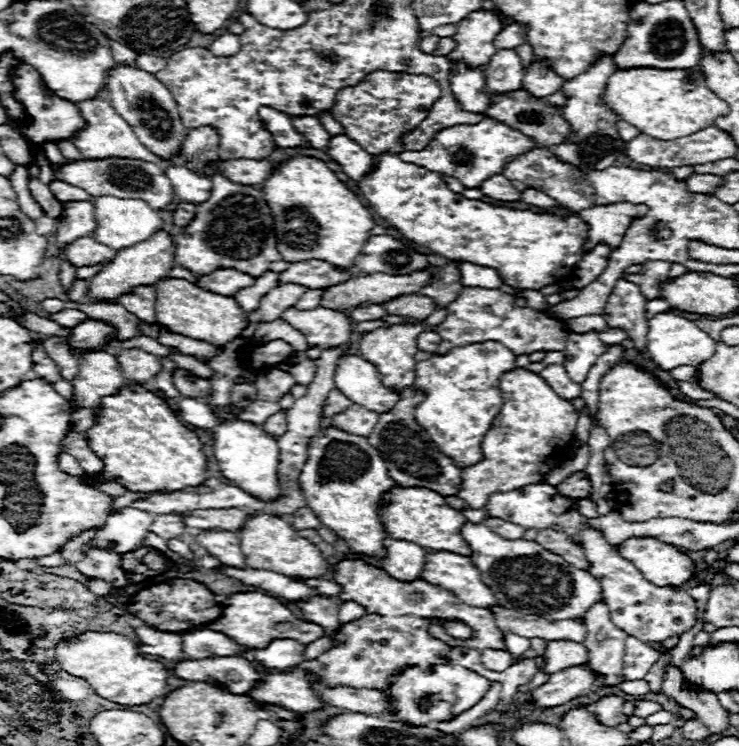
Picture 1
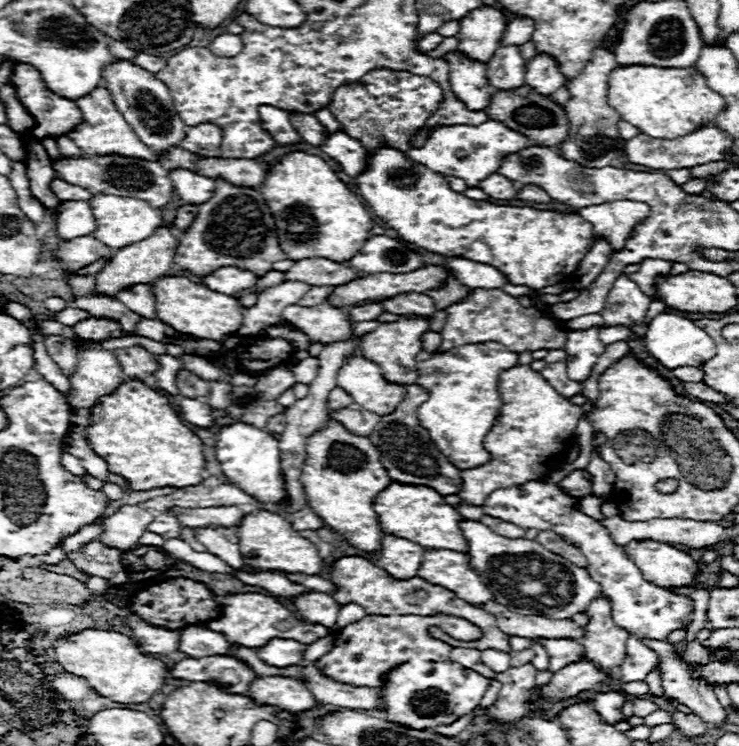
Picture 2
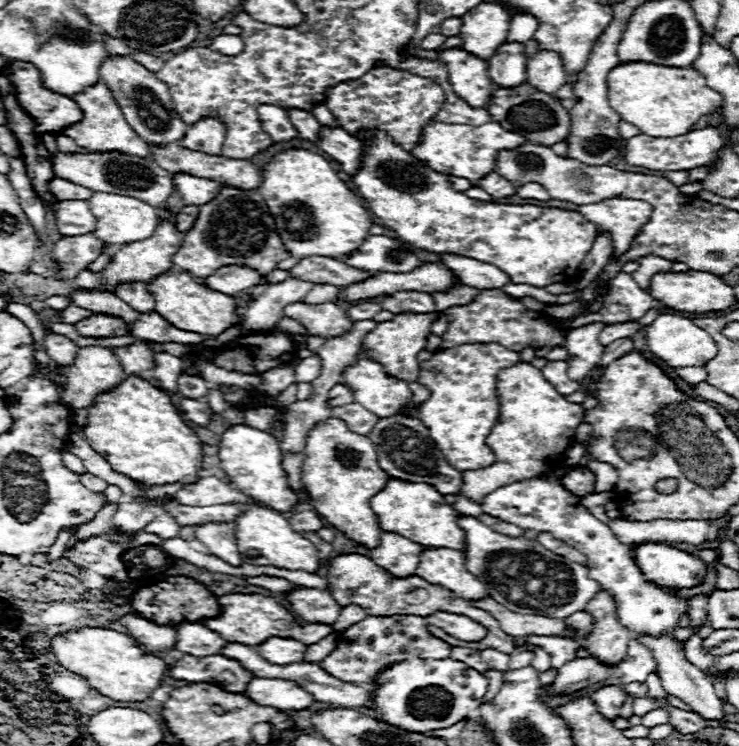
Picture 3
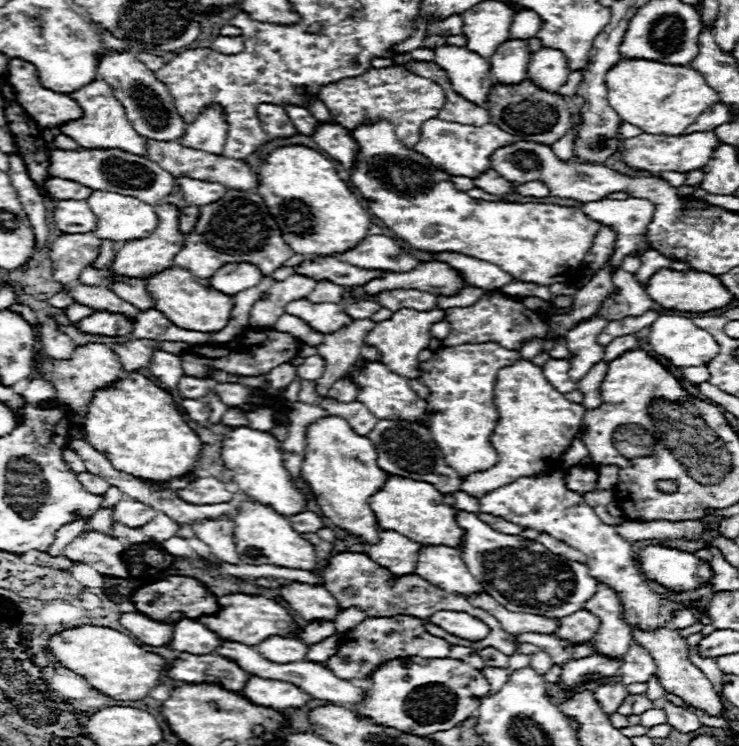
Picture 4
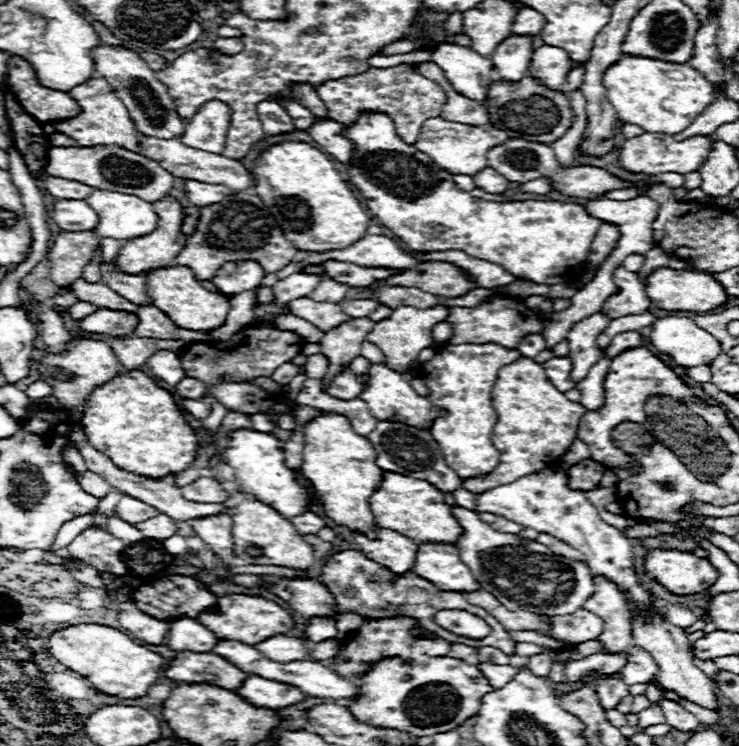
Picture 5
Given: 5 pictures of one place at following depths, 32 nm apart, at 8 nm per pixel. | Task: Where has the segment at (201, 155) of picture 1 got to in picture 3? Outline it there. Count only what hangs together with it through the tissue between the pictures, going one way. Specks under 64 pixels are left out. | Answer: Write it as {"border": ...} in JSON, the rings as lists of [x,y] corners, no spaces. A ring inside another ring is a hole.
{"border":[[[206,116],[186,128],[186,136],[180,140],[180,144],[186,148],[218,156],[222,152],[224,138],[226,138],[226,126],[218,118]]]}

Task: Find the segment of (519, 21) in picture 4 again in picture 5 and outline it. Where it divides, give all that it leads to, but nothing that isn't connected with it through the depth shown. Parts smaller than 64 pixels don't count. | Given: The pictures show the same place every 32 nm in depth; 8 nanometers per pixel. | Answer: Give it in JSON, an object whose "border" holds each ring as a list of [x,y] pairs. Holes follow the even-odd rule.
{"border":[[[522,6],[518,10],[518,16],[514,18],[512,34],[518,32],[518,34],[530,34],[530,36],[534,36],[534,34],[538,34],[544,28],[544,24],[546,24],[546,18],[540,12],[536,12],[530,6]]]}

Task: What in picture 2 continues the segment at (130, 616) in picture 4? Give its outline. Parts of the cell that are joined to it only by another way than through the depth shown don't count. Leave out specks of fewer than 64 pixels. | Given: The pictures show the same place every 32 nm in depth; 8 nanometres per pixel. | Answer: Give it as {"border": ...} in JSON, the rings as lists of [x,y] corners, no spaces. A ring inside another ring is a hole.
{"border":[[[144,620],[138,622],[128,622],[134,640],[146,654],[166,654],[170,656],[172,652],[178,650],[178,632],[168,630],[168,628],[158,628],[154,624],[148,624]]]}

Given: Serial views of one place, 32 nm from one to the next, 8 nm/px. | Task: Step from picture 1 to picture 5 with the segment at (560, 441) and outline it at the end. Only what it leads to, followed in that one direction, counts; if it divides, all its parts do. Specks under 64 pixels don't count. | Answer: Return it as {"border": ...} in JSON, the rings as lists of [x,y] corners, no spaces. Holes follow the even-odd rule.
{"border":[[[524,356],[498,372],[498,380],[492,388],[492,404],[498,414],[498,422],[490,440],[494,448],[498,448],[500,464],[492,474],[484,478],[464,480],[462,484],[470,492],[486,492],[486,488],[494,488],[494,484],[514,482],[522,476],[538,472],[540,462],[548,464],[554,458],[566,454],[570,444],[576,440],[578,420],[586,412],[582,404],[568,400],[548,380],[542,364]]]}

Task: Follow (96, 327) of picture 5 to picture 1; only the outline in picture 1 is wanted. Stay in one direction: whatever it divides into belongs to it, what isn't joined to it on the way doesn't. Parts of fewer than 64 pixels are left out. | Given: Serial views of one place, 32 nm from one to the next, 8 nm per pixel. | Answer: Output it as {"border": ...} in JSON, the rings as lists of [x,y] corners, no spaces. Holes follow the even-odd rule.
{"border":[[[88,318],[72,328],[72,336],[68,340],[70,340],[70,348],[74,348],[74,352],[86,352],[90,348],[104,346],[106,340],[116,338],[116,336],[118,336],[118,332],[112,324]]]}

